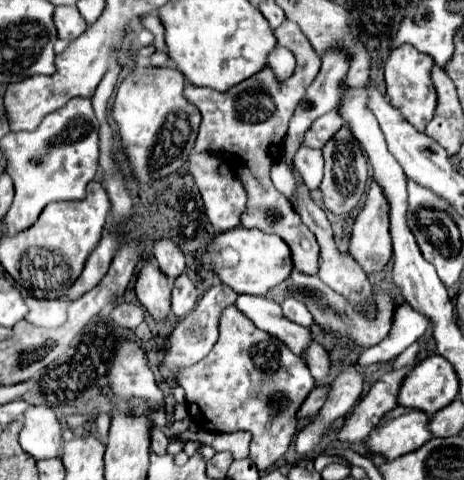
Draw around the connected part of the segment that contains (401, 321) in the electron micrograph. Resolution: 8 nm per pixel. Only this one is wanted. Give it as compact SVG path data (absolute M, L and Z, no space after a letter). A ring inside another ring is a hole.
M404 303L397 306L395 320L393 320L391 332L387 334L385 342L373 346L371 350L365 350L359 356L359 362L371 364L371 362L379 362L379 360L393 360L407 346L417 342L417 338L423 336L427 326L429 326L429 320L423 318L421 314L417 314L409 304Z

